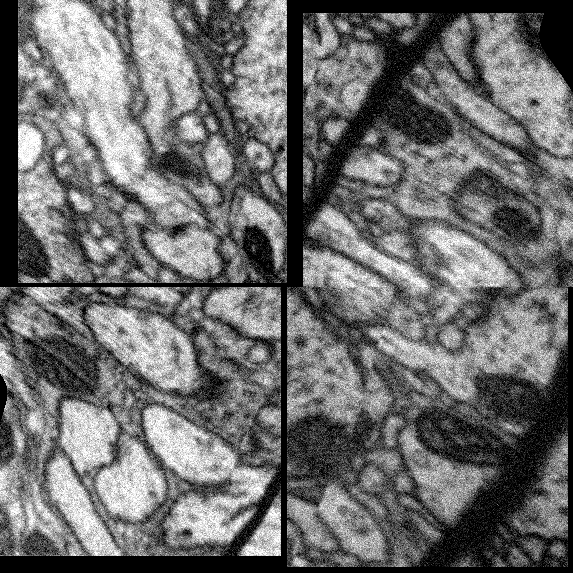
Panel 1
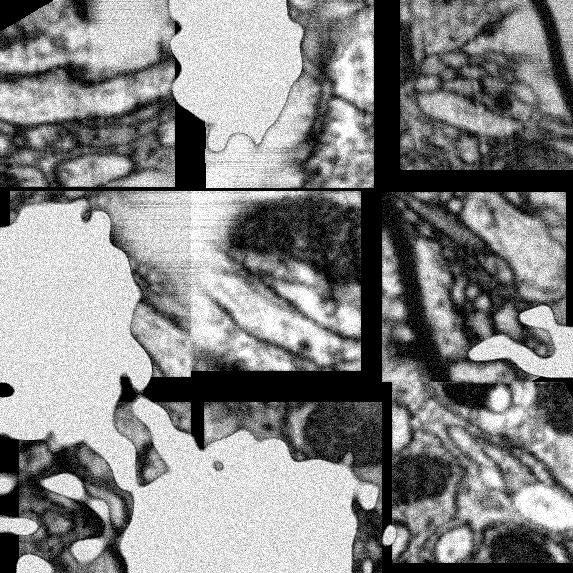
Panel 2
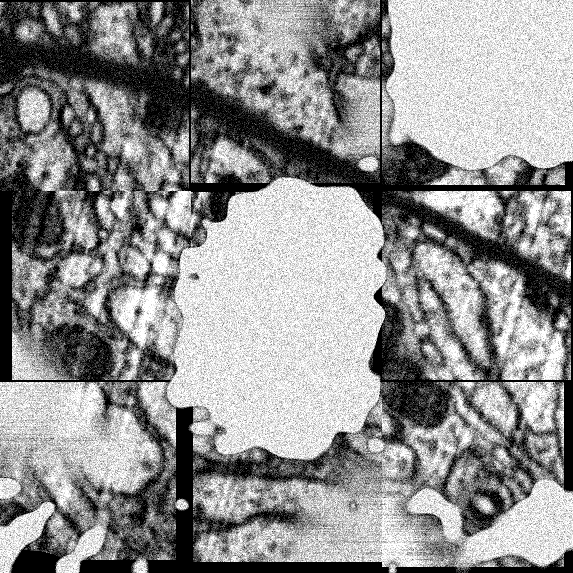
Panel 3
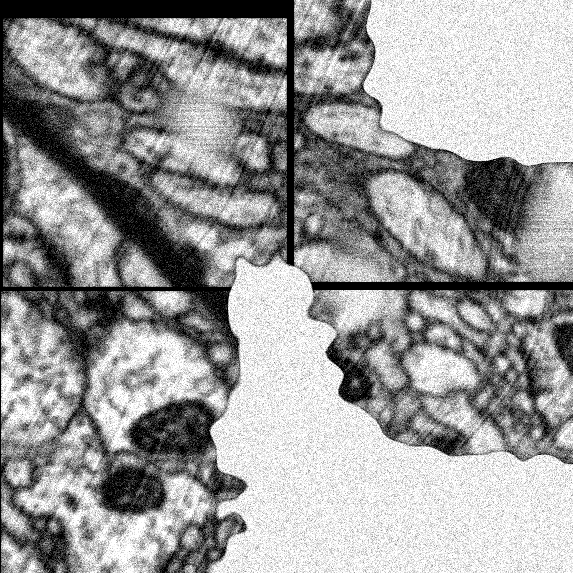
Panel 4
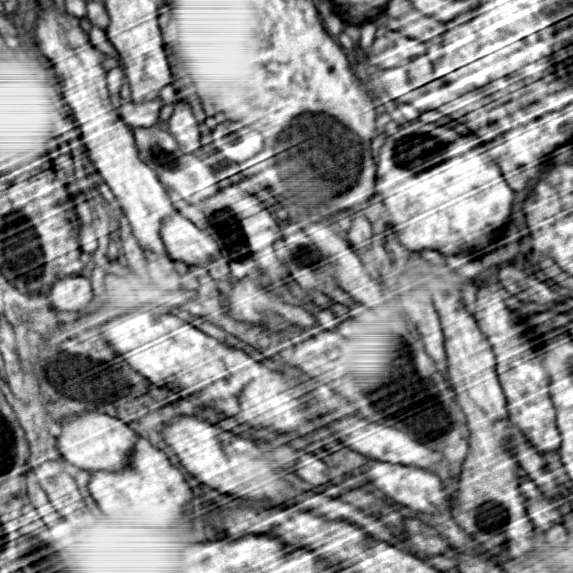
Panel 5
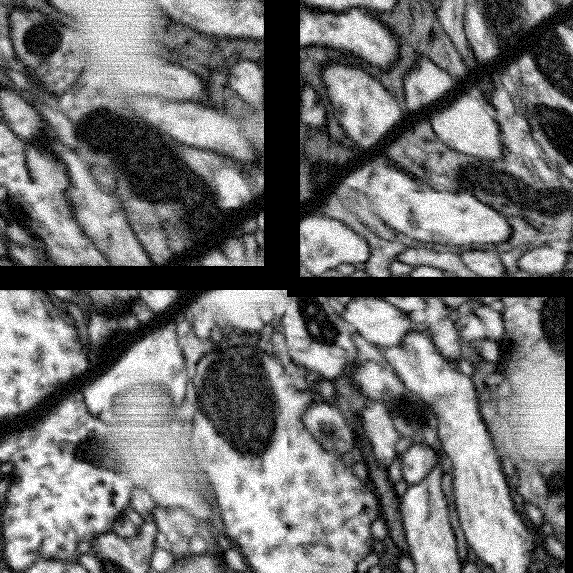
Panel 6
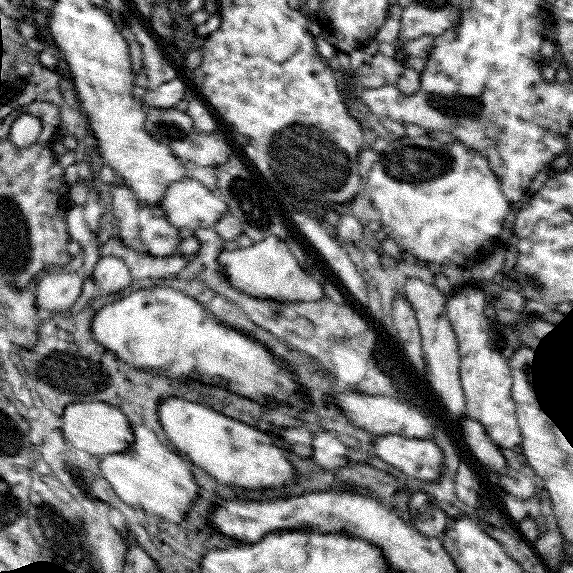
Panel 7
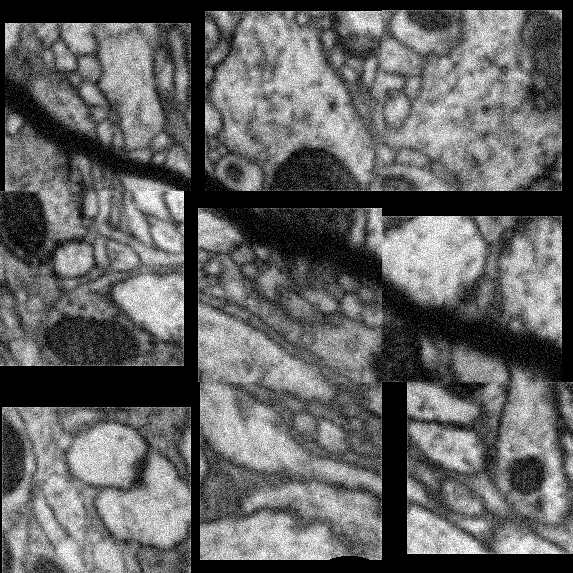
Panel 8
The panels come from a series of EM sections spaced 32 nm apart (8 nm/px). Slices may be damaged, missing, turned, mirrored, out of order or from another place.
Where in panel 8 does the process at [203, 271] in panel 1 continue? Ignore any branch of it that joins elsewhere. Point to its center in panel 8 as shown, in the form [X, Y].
[206, 231]

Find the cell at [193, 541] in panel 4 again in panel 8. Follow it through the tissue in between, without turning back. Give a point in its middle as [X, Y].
[395, 113]

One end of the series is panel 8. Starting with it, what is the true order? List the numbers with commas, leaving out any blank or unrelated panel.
8, 5, 2, 7, 6, 3, 1, 4

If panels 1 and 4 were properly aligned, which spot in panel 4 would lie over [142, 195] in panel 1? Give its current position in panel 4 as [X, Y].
[475, 414]

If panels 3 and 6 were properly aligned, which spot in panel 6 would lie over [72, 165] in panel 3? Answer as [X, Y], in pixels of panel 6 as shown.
[512, 369]

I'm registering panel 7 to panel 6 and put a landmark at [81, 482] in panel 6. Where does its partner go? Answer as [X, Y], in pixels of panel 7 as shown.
[470, 70]

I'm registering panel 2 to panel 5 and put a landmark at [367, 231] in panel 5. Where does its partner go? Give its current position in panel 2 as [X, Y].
[461, 152]

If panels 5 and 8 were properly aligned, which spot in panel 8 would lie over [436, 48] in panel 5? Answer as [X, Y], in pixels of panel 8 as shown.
[413, 81]

